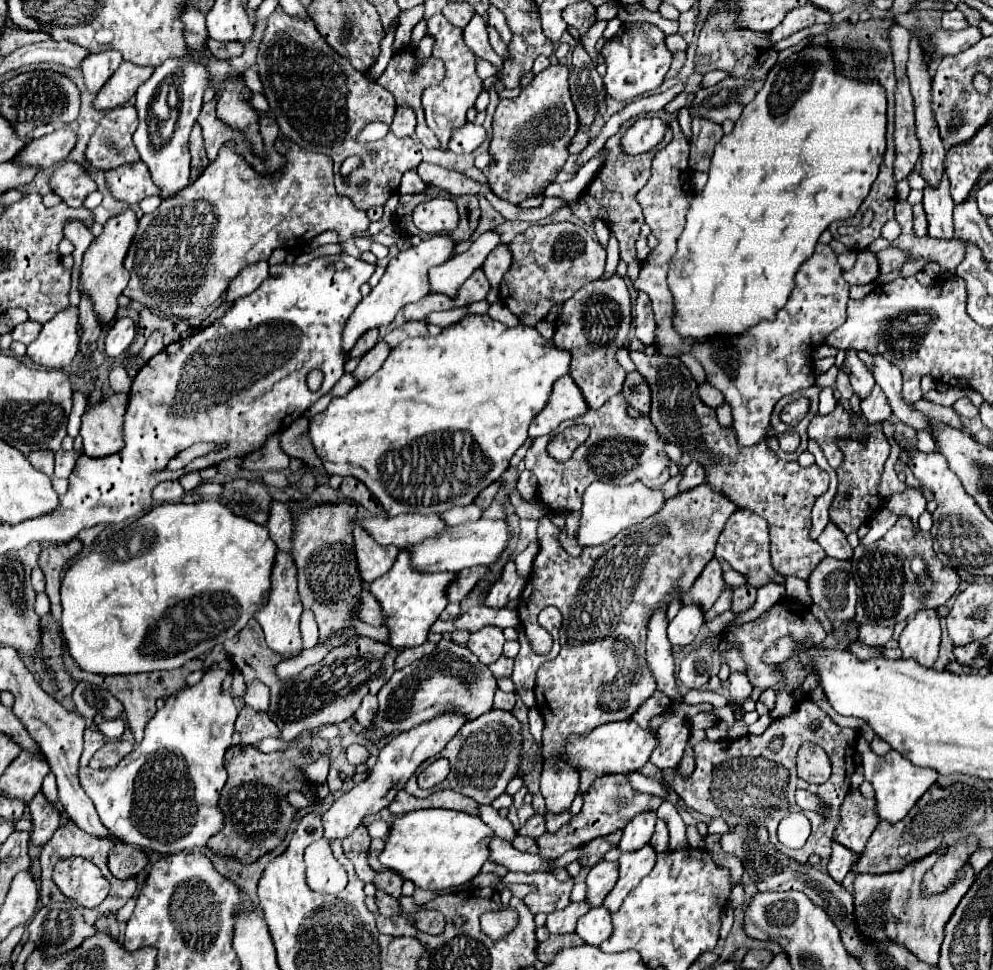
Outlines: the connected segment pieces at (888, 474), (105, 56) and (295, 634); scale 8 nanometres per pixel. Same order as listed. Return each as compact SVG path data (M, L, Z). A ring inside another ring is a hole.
M892 444L892 452L890 452L890 458L886 460L886 466L884 466L884 474L882 474L882 482L880 482L880 496L886 498L890 494L896 494L896 492L904 492L908 488L906 482L900 482L896 472L894 472L894 462L898 460L898 446Z
M114 50L86 56L86 60L82 60L82 64L80 64L80 68L84 72L86 88L92 94L96 94L108 82L108 78L118 70L120 62L122 62L122 56Z
M278 552L276 554L276 564L272 570L272 590L268 596L268 604L256 612L256 620L260 622L266 642L270 650L280 654L282 658L290 660L296 658L302 650L302 634L300 634L300 616L302 616L302 602L296 590L296 566L294 560L288 552Z

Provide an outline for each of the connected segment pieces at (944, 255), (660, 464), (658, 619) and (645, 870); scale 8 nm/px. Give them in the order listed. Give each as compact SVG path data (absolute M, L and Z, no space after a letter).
M898 200L896 202L895 213L897 213L895 219L902 230L896 240L888 242L888 246L898 246L898 248L910 252L914 262L904 264L898 272L880 276L880 282L890 282L898 276L904 276L904 278L914 276L930 260L940 264L940 274L954 276L956 266L966 256L964 242L962 240L936 240L936 238L930 238L930 236L924 236L924 238L914 236L912 206L907 200Z
M622 394L612 396L602 408L590 410L584 416L576 420L568 420L560 424L560 432L566 426L572 424L588 424L590 436L586 442L582 442L570 460L558 462L552 458L546 450L548 442L556 436L540 436L534 438L532 448L528 450L524 458L524 468L530 470L538 478L538 496L544 502L546 508L552 512L564 512L564 510L580 510L582 508L582 494L594 480L606 480L612 484L630 484L634 480L642 480L650 488L660 488L668 478L668 458L664 454L664 442L656 434L650 416L642 414L638 418L632 418L628 414L628 402Z
M656 612L647 628L646 664L658 684L658 690L670 696L672 702L678 702L680 694L676 690L674 658L670 652L670 642L666 638L666 626L666 612Z
M648 842L634 852L624 852L620 856L618 864L620 864L620 878L618 878L614 890L604 898L604 906L610 912L616 912L620 908L622 900L628 896L628 892L632 888L636 888L640 884L640 880L652 872L652 868L656 864L656 850Z

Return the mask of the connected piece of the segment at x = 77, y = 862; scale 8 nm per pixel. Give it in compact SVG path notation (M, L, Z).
M70 858L58 862L52 878L62 894L86 908L98 906L110 890L110 882L102 876L96 864L84 858Z

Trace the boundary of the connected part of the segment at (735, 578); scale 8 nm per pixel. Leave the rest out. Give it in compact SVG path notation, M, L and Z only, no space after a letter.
M722 562L722 568L724 568L724 576L726 576L726 584L728 586L750 586L748 584L748 578L744 576L744 574L740 574L740 572L736 572L728 562Z

